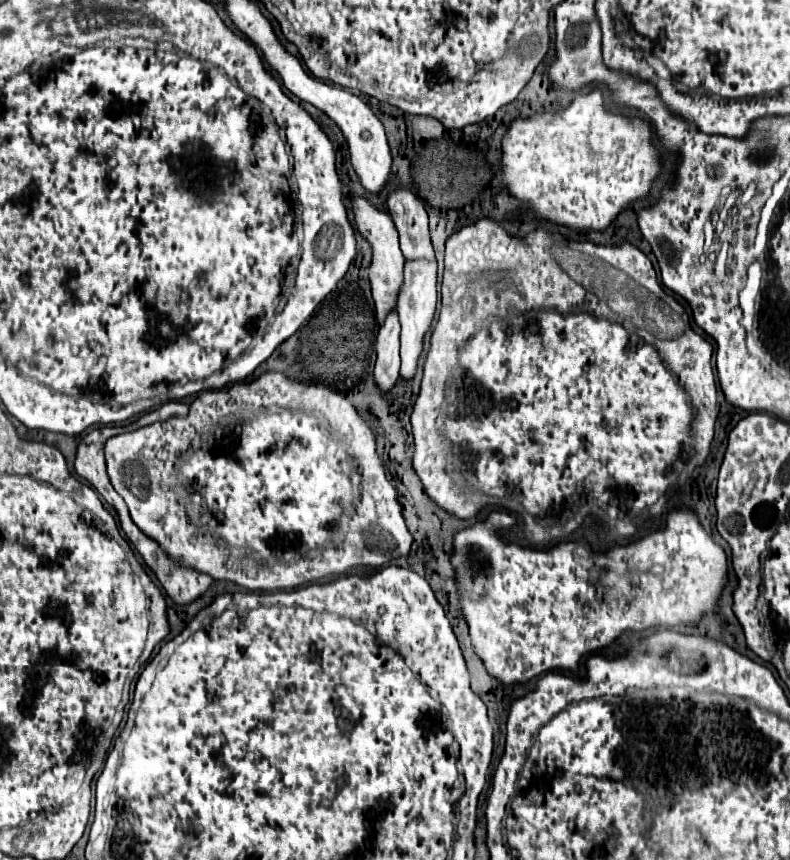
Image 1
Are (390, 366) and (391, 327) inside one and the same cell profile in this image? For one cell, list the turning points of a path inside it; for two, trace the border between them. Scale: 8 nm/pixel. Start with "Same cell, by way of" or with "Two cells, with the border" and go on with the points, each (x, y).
Same cell, by way of (384, 346)

